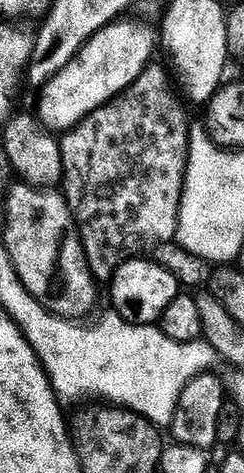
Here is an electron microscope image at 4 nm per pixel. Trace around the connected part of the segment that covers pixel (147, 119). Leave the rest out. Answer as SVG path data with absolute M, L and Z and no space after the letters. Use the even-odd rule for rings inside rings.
M156 65L145 67L118 97L105 106L99 106L79 126L59 139L60 159L64 165L62 193L68 199L72 217L76 219L76 229L80 231L92 276L100 284L107 283L122 263L139 255L140 246L148 248L173 241L176 229L180 227L180 201L188 171L190 125L169 71Z

